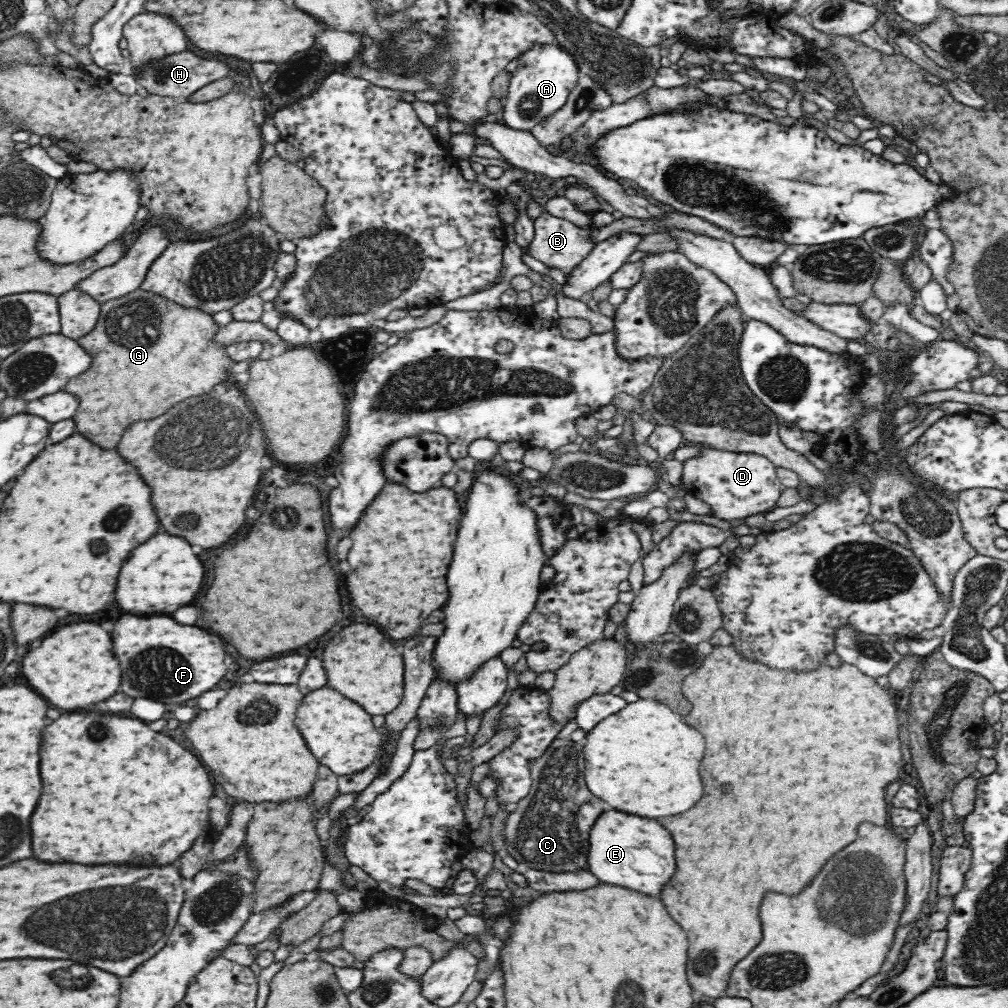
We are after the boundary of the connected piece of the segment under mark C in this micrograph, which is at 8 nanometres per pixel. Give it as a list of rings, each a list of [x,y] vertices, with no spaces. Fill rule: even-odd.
[[[554,739],[546,752],[529,767],[532,786],[528,796],[512,809],[505,819],[506,853],[527,869],[548,872],[575,872],[589,869],[589,830],[602,812],[598,798],[592,798],[582,768],[584,741]]]

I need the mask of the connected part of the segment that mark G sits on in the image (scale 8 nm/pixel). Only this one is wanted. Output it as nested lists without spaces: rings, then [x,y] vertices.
[[[141,288],[103,302],[96,326],[77,340],[91,356],[90,368],[75,376],[63,389],[79,398],[80,406],[73,416],[78,432],[102,448],[116,448],[122,432],[132,422],[162,416],[183,400],[210,394],[216,384],[226,384],[231,372],[228,366],[233,360],[228,356],[228,346],[215,341],[221,328],[212,314],[199,308],[186,308],[166,296]]]

